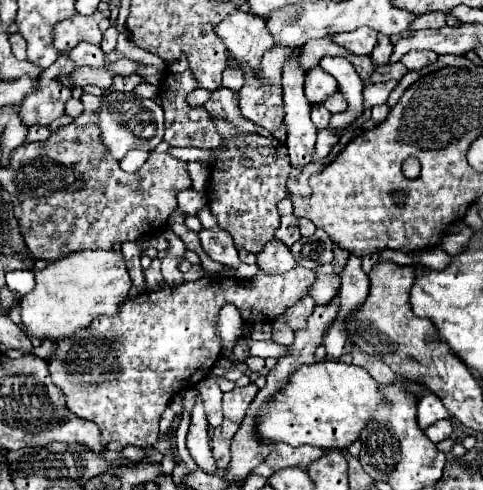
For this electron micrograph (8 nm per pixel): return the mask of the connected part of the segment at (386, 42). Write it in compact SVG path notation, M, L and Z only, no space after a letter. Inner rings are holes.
M378 36L378 44L376 44L374 52L370 54L372 62L374 62L376 66L388 64L390 54L392 54L392 44L390 44L390 38L388 38L388 36Z

